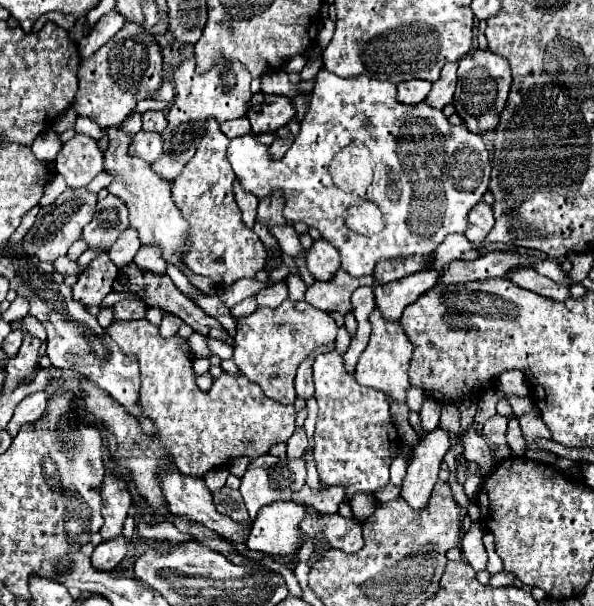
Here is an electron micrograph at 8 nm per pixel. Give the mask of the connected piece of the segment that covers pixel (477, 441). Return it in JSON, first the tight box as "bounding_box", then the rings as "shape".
{"bounding_box":[461,423,495,475],"shape":[[[475,423],[469,425],[469,429],[463,433],[461,441],[463,441],[463,457],[465,457],[467,461],[479,463],[479,465],[481,465],[481,473],[487,475],[487,473],[493,469],[495,463],[491,461],[491,449],[489,449],[485,437],[477,433]]]}

